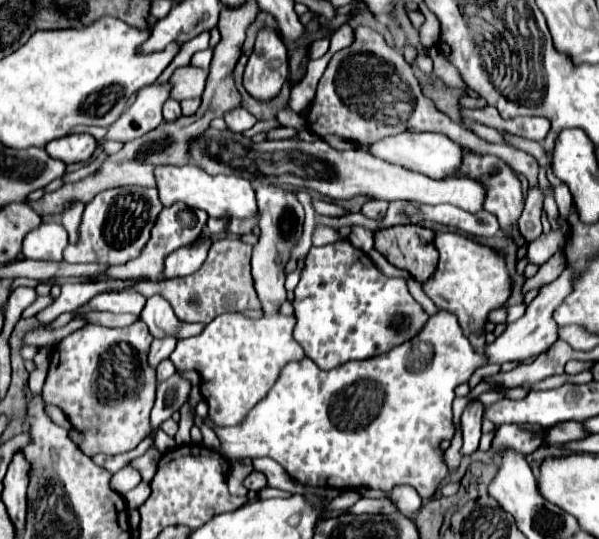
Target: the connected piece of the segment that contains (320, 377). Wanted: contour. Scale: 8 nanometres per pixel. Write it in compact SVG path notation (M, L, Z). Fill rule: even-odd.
M567 265L555 281L539 289L539 295L531 301L525 315L519 321L507 325L507 329L493 343L487 343L483 353L479 353L463 335L455 315L439 311L427 321L415 339L391 349L389 353L363 361L343 363L331 371L319 369L309 357L285 365L277 383L271 387L265 399L261 399L251 409L247 421L241 427L219 427L211 423L209 417L203 421L207 427L215 429L229 459L271 457L289 473L291 479L303 485L331 489L371 487L381 491L391 491L395 485L411 485L419 491L421 497L431 497L447 475L439 443L453 437L451 403L455 399L455 387L469 381L469 377L479 367L493 363L503 365L505 361L525 361L531 355L545 353L558 339L558 326L552 314L572 292L575 279L577 271Z

